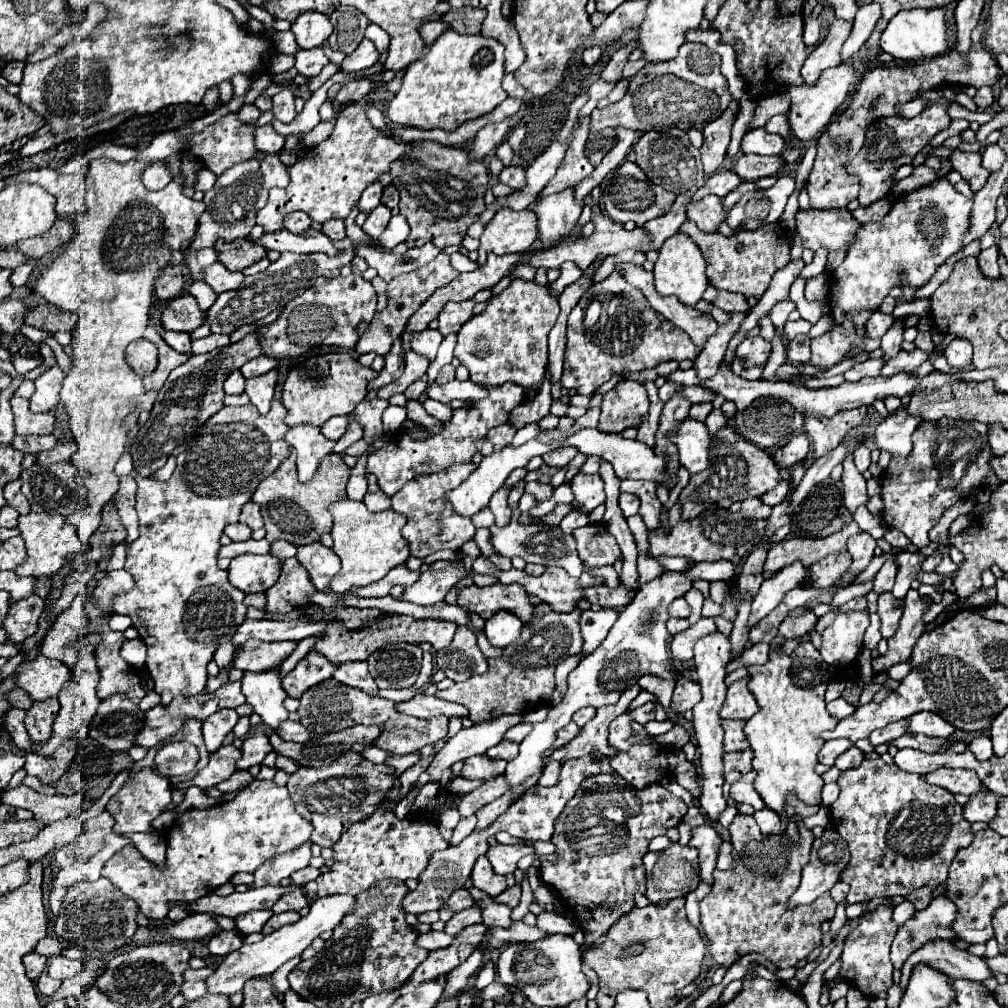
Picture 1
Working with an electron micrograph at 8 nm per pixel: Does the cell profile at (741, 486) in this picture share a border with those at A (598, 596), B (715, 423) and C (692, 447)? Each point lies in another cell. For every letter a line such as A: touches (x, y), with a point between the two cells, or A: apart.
A: apart
B: touches (720, 429)
C: touches (709, 457)

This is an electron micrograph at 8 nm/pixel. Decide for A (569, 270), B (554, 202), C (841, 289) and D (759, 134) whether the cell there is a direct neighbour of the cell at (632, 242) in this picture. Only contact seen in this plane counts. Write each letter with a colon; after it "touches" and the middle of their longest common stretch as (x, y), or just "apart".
A: touches (574, 262)
B: touches (556, 243)
C: apart
D: apart

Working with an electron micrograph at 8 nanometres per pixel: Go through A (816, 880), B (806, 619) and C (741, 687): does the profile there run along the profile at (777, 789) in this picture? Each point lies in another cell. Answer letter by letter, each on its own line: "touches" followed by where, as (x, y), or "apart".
A: apart
B: touches (787, 639)
C: touches (753, 697)

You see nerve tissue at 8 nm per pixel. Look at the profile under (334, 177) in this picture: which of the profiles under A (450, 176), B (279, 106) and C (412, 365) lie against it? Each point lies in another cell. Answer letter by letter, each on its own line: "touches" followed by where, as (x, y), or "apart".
A: touches (401, 158)
B: apart
C: apart

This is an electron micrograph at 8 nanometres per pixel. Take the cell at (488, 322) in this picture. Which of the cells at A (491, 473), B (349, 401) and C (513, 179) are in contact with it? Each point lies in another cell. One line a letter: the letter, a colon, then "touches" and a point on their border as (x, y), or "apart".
A: apart
B: apart
C: apart

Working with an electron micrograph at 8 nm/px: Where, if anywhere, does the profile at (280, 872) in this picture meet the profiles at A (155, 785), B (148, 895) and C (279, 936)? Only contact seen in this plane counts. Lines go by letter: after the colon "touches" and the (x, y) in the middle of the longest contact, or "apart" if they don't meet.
A: apart
B: touches (280, 854)
C: apart

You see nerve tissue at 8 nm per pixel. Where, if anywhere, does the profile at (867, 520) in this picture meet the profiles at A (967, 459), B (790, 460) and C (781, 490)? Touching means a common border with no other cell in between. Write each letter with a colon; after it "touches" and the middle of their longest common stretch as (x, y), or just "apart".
A: touches (883, 521)
B: apart
C: apart

